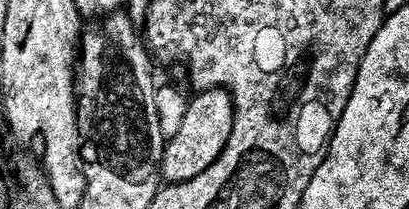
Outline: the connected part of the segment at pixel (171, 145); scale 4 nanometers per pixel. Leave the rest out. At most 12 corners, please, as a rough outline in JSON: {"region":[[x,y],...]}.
{"region":[[222,87],[187,100],[164,144],[165,184],[210,169],[232,132]]}

